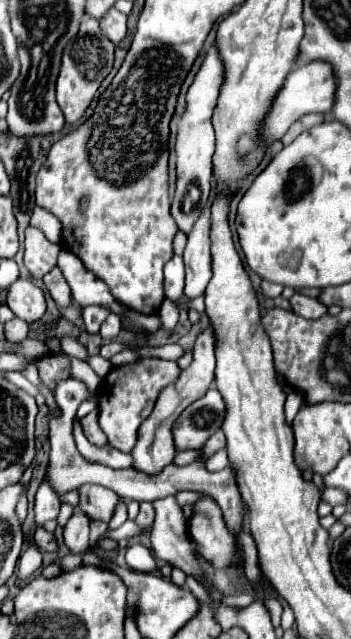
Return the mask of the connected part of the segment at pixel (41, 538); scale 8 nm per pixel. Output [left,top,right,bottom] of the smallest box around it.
[35,528,57,552]

